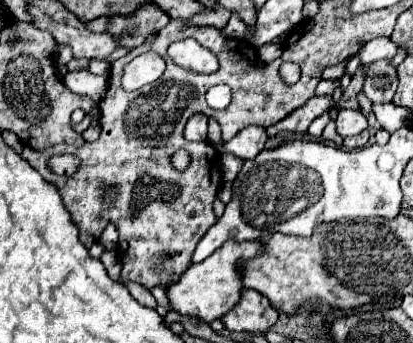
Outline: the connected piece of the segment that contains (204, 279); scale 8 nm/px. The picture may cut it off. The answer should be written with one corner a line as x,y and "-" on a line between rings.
227,242
223,248
219,248
215,254
211,254
209,258
205,258
199,264
189,266
181,278
167,286
167,298
171,302
171,310
175,310
181,316
189,316
189,318
199,318
207,324
211,324
215,318
221,318
223,314
227,314
231,310
231,306
235,306
241,298
241,272
239,272
239,260
249,260
253,256
259,254
261,244
259,242

